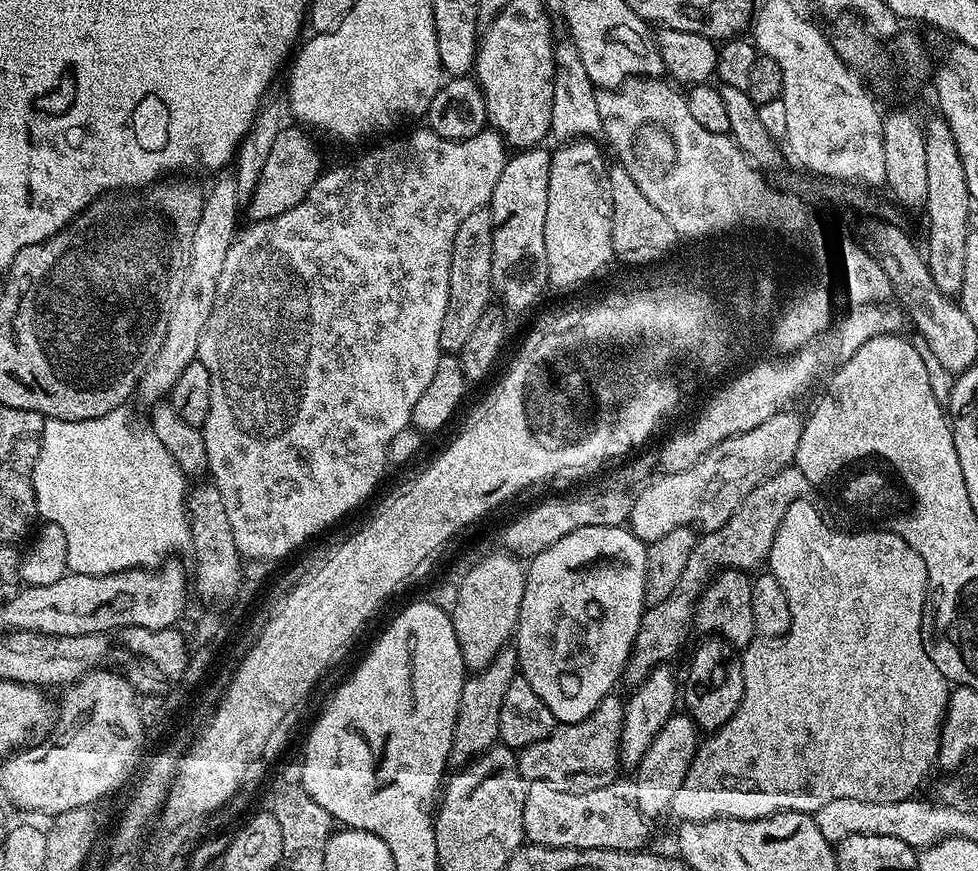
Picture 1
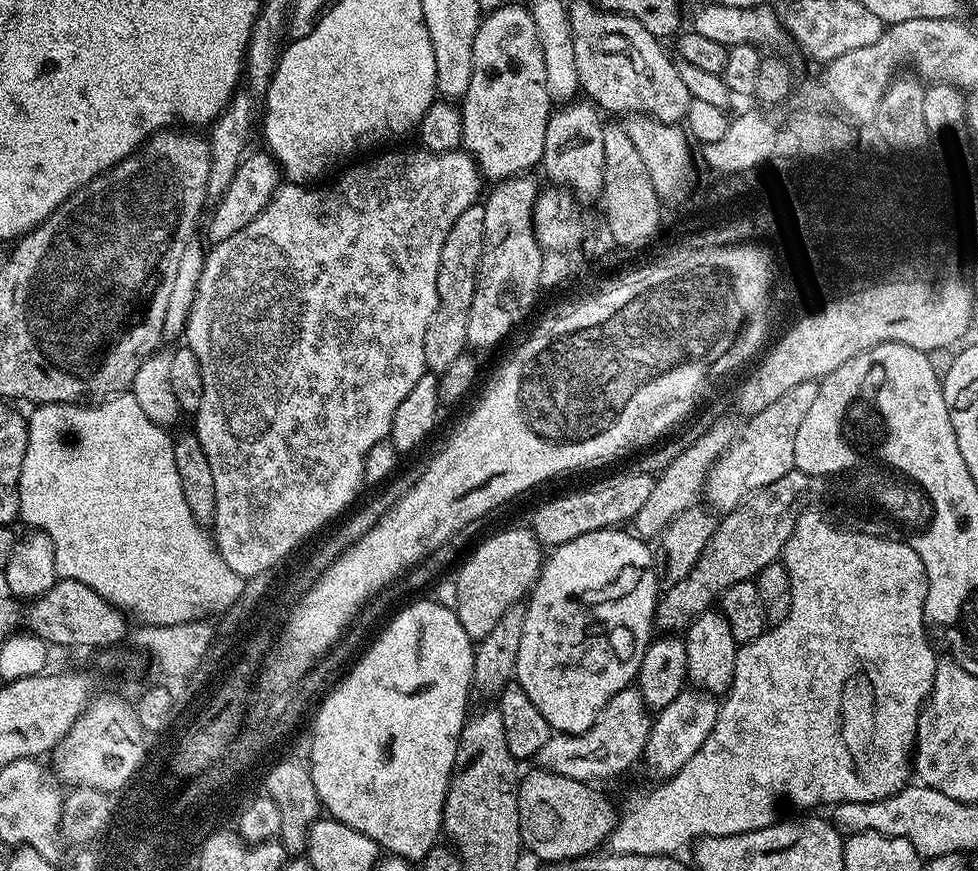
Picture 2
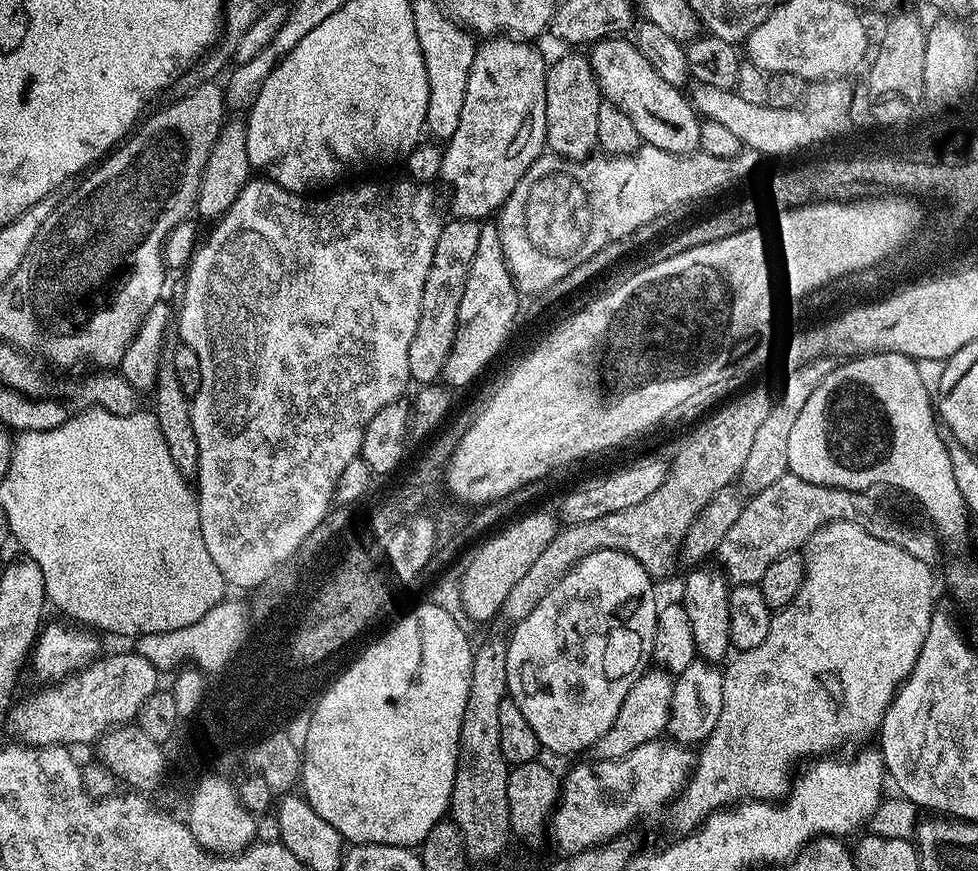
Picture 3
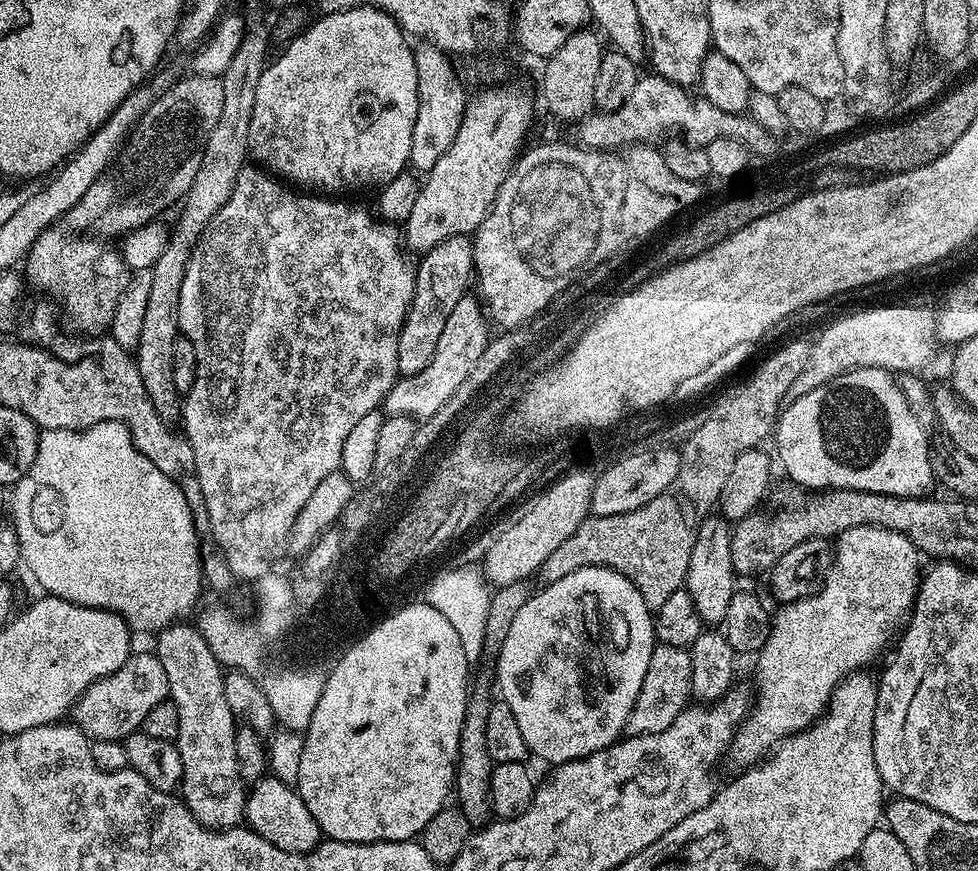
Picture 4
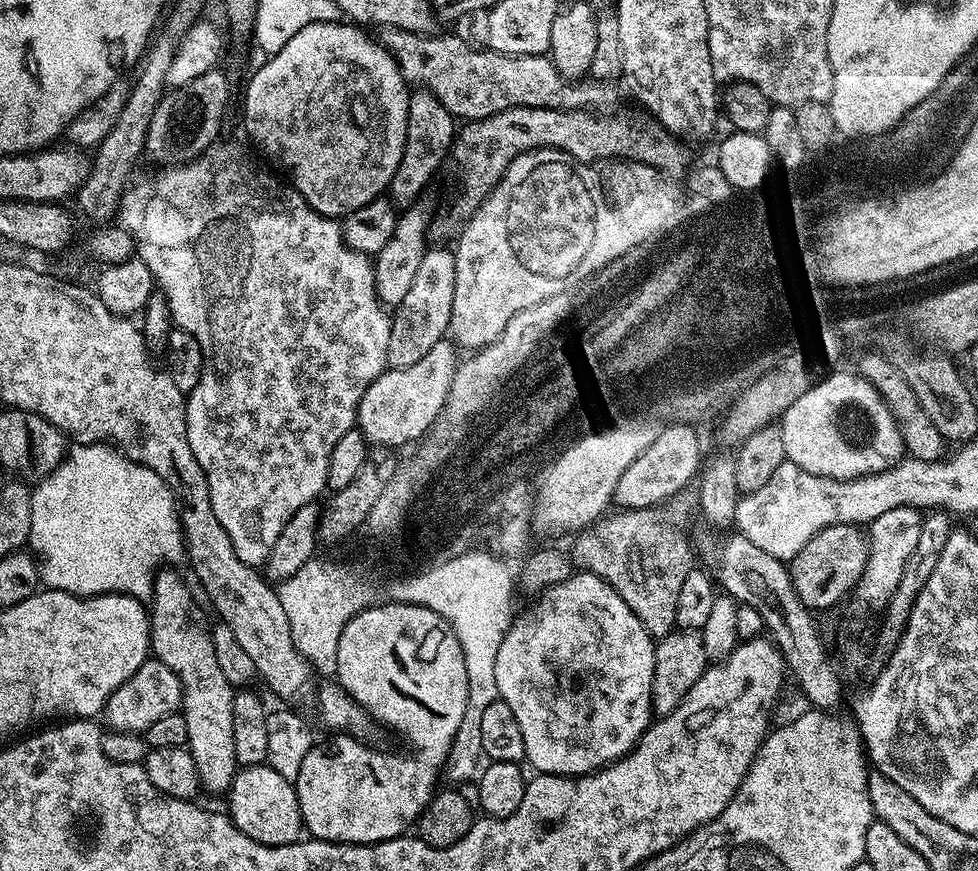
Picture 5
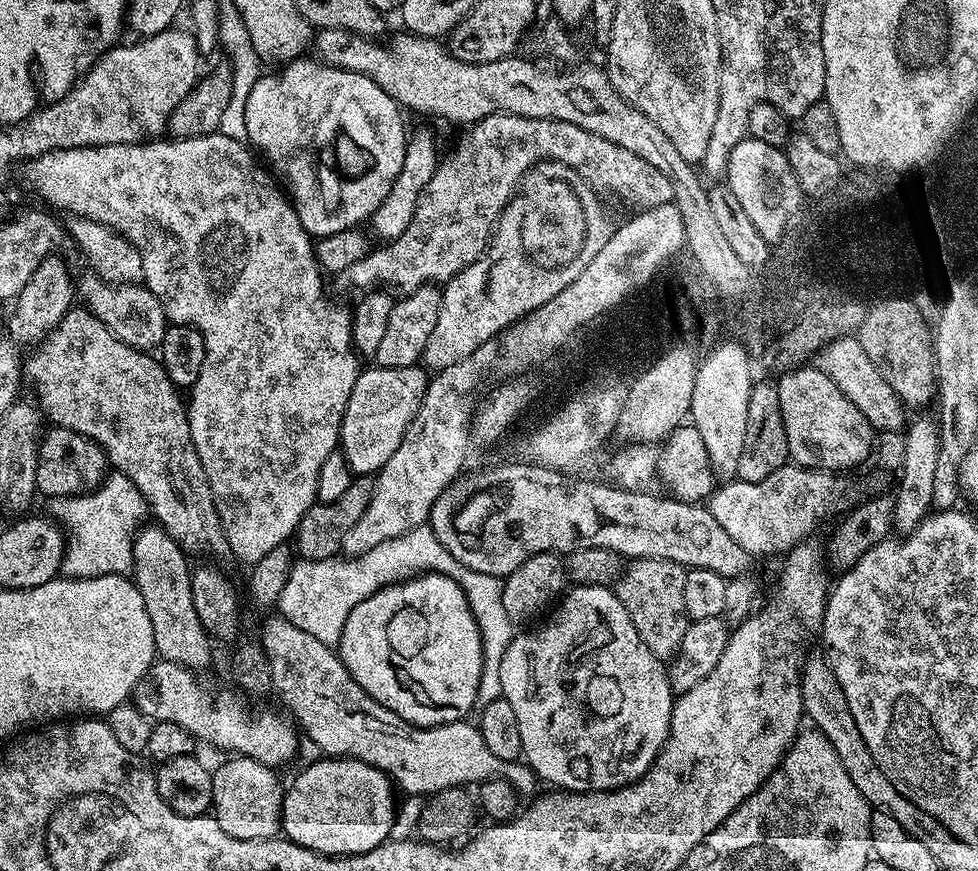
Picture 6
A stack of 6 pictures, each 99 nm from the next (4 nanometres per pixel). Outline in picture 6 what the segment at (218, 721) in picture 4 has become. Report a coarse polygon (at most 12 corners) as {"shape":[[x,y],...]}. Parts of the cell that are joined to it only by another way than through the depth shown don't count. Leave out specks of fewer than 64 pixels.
{"shape":[[157,524],[132,542],[132,580],[157,655],[200,672],[211,641],[187,553]]}

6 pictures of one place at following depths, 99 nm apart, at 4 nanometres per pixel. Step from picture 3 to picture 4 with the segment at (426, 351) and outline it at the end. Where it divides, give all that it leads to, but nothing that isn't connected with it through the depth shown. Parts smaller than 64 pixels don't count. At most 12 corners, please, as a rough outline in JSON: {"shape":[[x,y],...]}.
{"shape":[[472,240],[419,257],[400,327],[398,370],[426,370],[474,278]]}

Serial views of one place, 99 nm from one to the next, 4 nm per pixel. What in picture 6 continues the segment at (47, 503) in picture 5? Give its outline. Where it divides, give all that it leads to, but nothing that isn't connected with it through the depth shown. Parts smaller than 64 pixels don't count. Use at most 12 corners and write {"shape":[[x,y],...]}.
{"shape":[[130,478],[51,501],[63,575],[118,576],[150,509]]}

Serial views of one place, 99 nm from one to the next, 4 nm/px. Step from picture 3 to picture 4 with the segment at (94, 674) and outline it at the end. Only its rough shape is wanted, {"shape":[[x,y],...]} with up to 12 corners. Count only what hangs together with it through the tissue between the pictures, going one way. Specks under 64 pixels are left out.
{"shape":[[151,651],[129,655],[76,701],[89,741],[123,742],[169,699]]}

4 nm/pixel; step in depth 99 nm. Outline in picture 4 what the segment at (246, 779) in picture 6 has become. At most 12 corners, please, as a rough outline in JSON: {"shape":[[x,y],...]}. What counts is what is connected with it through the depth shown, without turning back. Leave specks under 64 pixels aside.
{"shape":[[265,774],[244,802],[247,827],[287,852],[322,842],[299,792]]}

